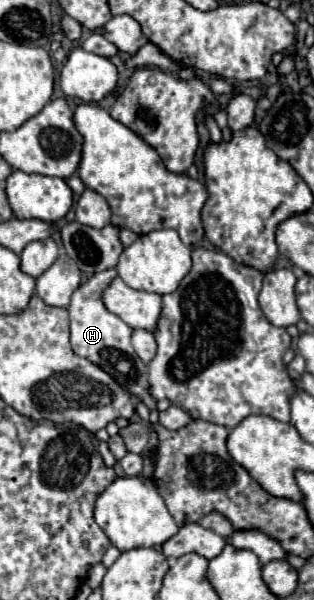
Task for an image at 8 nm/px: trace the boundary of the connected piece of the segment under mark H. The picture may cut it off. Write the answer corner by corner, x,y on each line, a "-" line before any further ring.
116,269
100,271
88,283
78,287
78,291
74,291
74,295
72,295
74,301
68,307
68,315
70,315
70,343
72,343
72,349
74,349
76,355
80,355
80,357
92,361
94,365
98,365
100,369
104,369
132,397
136,397
138,401
142,401
150,409
154,409
156,405
154,405
154,401
150,399
150,393
148,393
146,365
136,355
136,351
134,351
134,347
130,343
130,331
132,329
120,317
112,315
104,307
104,303
102,303
102,291
110,283
110,279
114,279
114,277
116,277

